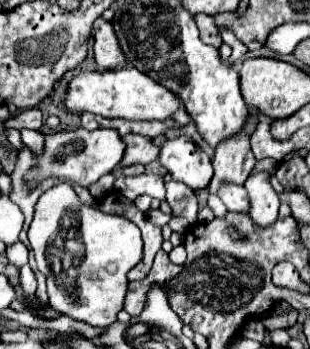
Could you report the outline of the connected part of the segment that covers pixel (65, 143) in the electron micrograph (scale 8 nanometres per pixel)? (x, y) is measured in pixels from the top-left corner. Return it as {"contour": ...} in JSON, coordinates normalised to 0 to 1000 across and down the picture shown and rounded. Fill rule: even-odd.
{"contour":[[[248,367],[235,378],[145,378],[145,418],[126,441],[106,441],[113,476],[81,499],[81,527],[94,539],[132,527],[152,510],[223,510],[235,527],[255,527],[268,539],[287,539],[306,527],[332,499],[352,499],[397,453],[403,413],[377,372],[274,372]]]}

